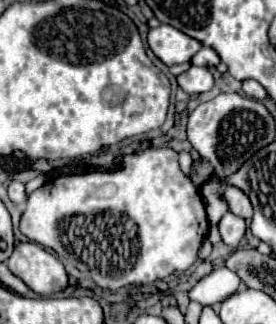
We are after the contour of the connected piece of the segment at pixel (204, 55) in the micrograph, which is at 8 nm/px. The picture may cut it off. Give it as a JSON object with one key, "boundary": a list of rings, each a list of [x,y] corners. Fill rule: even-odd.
{"boundary":[[[203,46],[195,56],[193,56],[193,60],[191,60],[191,64],[195,64],[195,66],[217,66],[221,60],[219,60],[219,56],[217,56],[217,52],[213,50],[213,48],[207,48],[207,46]]]}

